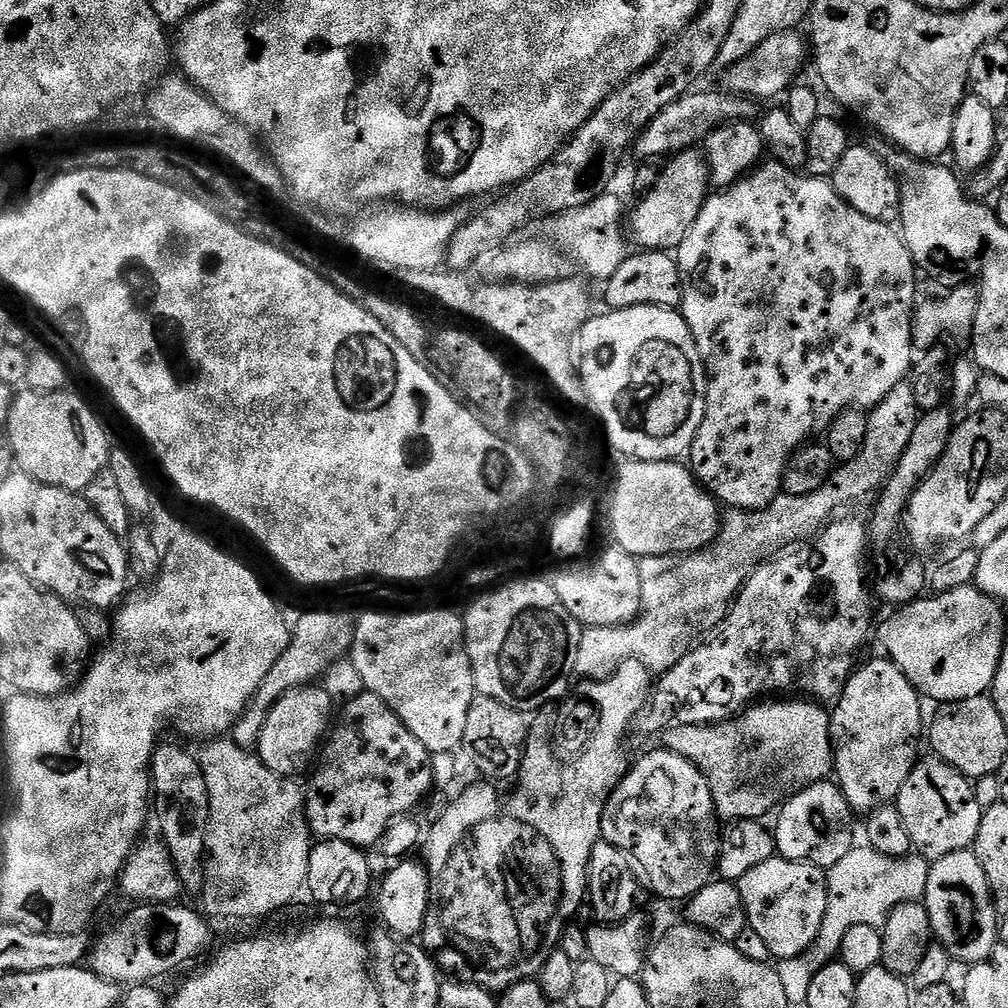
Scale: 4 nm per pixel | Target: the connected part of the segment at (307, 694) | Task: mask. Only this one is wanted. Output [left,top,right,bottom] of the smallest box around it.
[256,684,334,779]

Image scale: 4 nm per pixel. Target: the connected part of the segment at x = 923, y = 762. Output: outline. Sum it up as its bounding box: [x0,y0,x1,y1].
[895,754,984,862]

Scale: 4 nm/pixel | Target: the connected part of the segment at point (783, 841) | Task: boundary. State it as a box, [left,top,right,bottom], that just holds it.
[775,782,852,869]

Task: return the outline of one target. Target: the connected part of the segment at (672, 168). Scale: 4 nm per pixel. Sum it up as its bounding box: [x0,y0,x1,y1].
[630,150,710,250]

